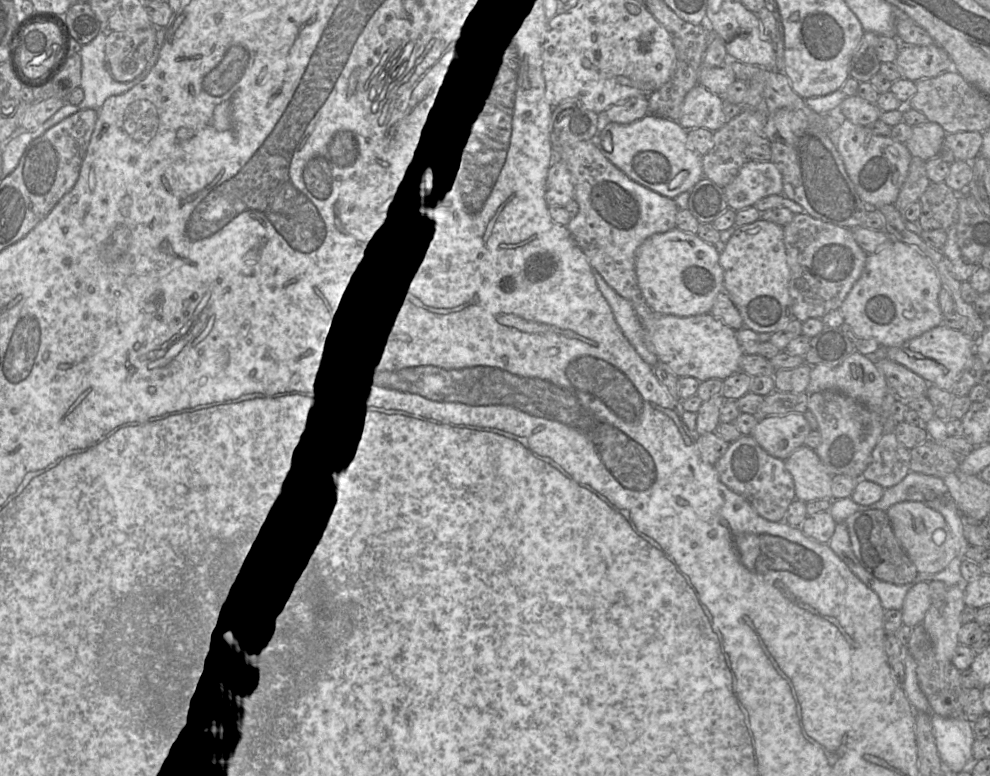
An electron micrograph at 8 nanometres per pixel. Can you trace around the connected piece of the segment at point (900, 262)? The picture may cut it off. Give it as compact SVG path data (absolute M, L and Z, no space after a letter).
M890 238L872 254L869 254L861 276L843 301L840 310L856 336L874 339L880 346L898 347L904 342L918 337L926 331L941 325L944 314L939 306L939 292L942 283L938 271L931 260L917 247Z

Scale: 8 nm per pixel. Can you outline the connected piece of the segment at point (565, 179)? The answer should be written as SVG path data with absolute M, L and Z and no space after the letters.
M556 159L551 164L547 179L545 199L547 204L565 207L574 199L574 184L565 162Z

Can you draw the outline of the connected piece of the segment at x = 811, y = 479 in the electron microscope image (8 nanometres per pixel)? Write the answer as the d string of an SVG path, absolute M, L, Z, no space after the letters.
M806 445L797 448L785 461L791 473L795 496L807 503L832 498L832 477L814 449Z

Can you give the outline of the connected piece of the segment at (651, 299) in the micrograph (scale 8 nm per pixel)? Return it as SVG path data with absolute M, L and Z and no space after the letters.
M677 227L653 234L639 246L636 253L635 270L642 298L656 314L689 317L710 313L715 298L724 290L724 270L719 258L715 245L703 241L697 234L683 232Z

